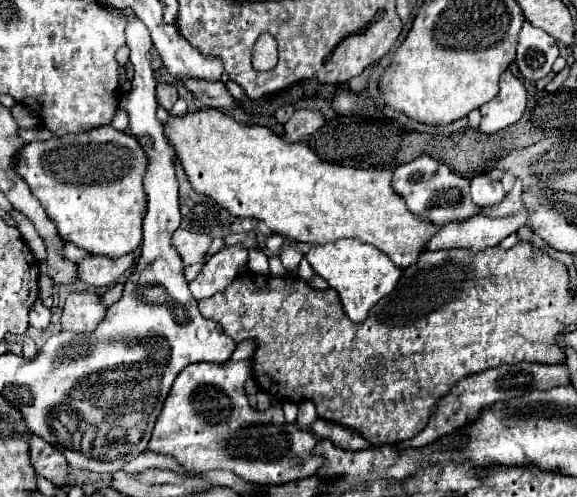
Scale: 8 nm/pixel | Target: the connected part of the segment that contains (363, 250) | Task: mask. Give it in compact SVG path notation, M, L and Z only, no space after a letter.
M341 239L335 243L313 245L305 257L309 259L315 273L321 275L329 283L329 287L337 291L345 315L355 323L365 321L369 309L379 299L389 295L401 277L401 269L385 253L357 239Z

